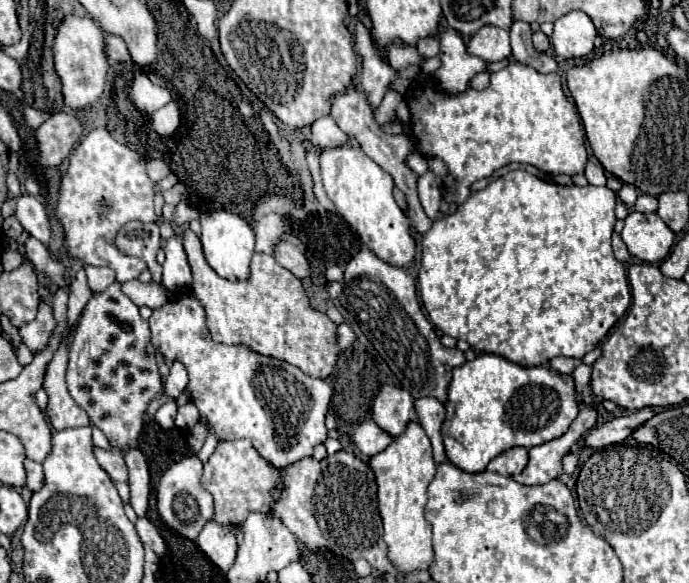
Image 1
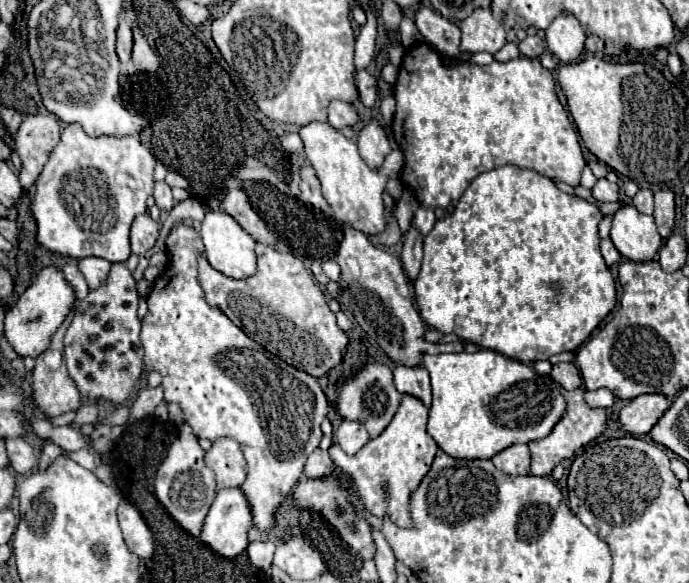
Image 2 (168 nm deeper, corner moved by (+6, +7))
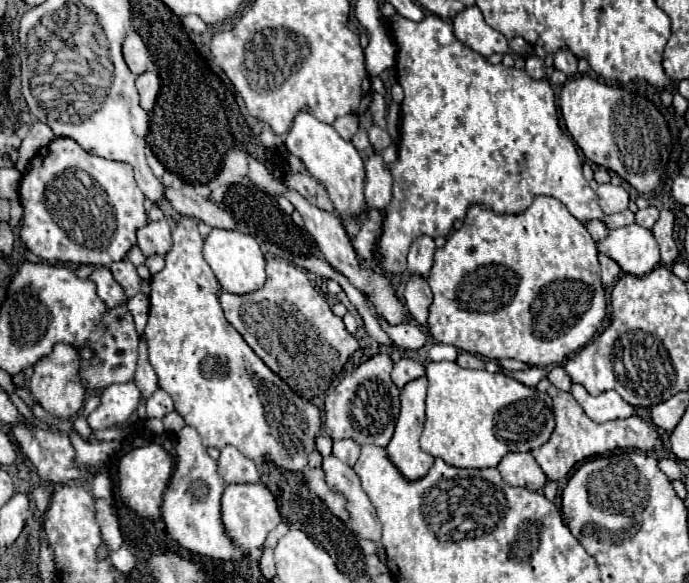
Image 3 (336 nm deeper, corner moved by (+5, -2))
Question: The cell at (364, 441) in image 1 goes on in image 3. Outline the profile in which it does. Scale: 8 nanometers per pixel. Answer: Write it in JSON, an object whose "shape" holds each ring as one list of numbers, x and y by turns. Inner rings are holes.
{"shape":[[343,439,343,441,335,441,333,443,333,455,337,457,337,459,341,459,343,463,347,463,347,465,355,465,355,461,359,459,359,445,355,443,355,441,351,441,351,439]]}

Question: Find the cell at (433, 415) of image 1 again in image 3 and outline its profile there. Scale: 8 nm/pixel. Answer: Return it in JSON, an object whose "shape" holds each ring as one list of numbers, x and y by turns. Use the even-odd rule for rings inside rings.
{"shape":[[401,357,399,361,393,363,391,379,399,389,403,389,409,381,413,381,417,377,423,377,423,375,425,375,425,367,411,357]]}

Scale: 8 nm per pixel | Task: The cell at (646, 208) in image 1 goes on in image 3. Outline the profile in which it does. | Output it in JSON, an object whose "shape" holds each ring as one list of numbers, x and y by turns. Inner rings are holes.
{"shape":[[653,205,647,207,647,209,639,209,639,211,635,213,637,225,641,225,641,227,645,227,645,229,651,229,657,219,659,219,659,209,655,209]]}

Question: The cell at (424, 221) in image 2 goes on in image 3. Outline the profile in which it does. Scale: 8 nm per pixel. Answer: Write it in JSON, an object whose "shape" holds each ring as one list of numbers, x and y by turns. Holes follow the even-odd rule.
{"shape":[[419,237,413,241,409,257,407,257,407,271,409,275,421,275,427,277,433,265,435,255,435,243,431,237]]}

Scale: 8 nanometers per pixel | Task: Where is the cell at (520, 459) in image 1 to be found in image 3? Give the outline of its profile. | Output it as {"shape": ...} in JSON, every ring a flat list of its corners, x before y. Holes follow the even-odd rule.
{"shape":[[509,453,499,463,499,473,511,487,525,487,539,491,547,483,547,475,541,471,531,453]]}

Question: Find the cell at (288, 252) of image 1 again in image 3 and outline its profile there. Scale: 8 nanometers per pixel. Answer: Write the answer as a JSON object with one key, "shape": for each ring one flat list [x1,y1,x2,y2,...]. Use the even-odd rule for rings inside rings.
{"shape":[[185,183,183,187,165,187,165,199,173,205,175,211,181,215,195,217,209,227,221,227,221,229,235,229,233,217,219,209,213,201,207,199,207,195,201,195,193,185]]}

